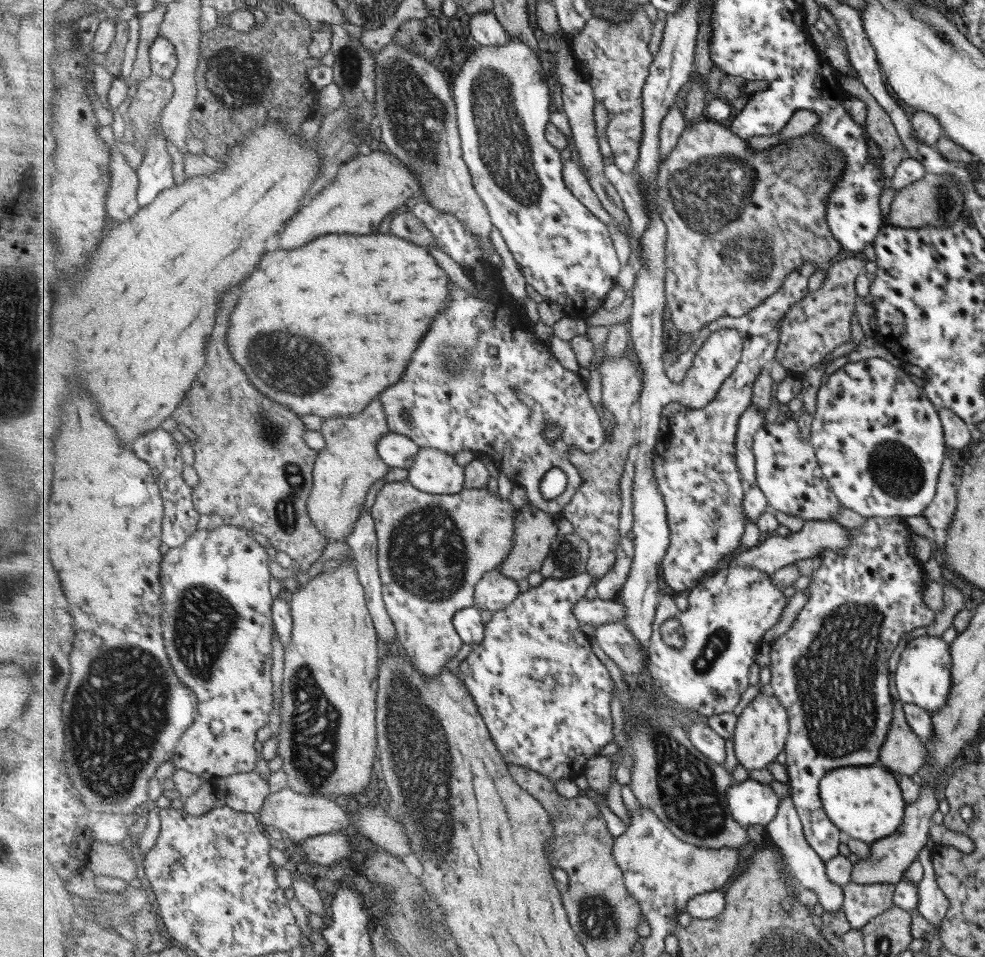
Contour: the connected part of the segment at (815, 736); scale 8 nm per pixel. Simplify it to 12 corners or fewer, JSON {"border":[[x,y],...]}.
{"border":[[904,519],[821,550],[770,694],[805,839],[841,854],[820,780],[875,765],[887,660],[934,619]]}

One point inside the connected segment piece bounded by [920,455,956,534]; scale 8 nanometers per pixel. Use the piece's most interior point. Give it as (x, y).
(938, 513)

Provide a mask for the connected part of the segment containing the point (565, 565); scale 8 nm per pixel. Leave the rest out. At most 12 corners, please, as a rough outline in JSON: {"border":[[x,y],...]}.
{"border":[[579,534],[557,535],[540,574],[587,572],[591,547]]}

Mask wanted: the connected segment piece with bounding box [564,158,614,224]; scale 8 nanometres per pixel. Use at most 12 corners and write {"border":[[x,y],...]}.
{"border":[[571,158],[564,162],[564,180],[605,224],[614,222],[588,176]]}

